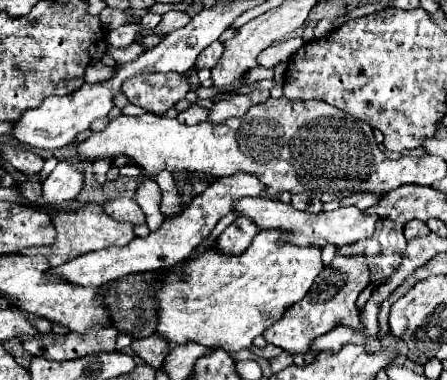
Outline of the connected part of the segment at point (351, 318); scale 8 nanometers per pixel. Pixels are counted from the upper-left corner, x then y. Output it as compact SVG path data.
M335 257L331 267L325 267L319 273L309 293L301 301L291 305L275 325L265 329L263 333L265 341L293 355L293 353L307 353L317 337L325 335L327 331L339 325L347 325L357 331L363 329L355 301L367 283L369 283L369 271L363 257Z

